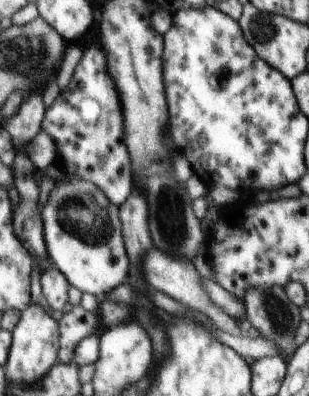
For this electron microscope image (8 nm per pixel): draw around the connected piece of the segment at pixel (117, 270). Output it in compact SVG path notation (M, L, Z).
M80 178L64 179L50 192L43 206L43 233L50 259L80 292L88 292L102 300L129 276L130 262L118 218L118 208L106 202L102 190Z

